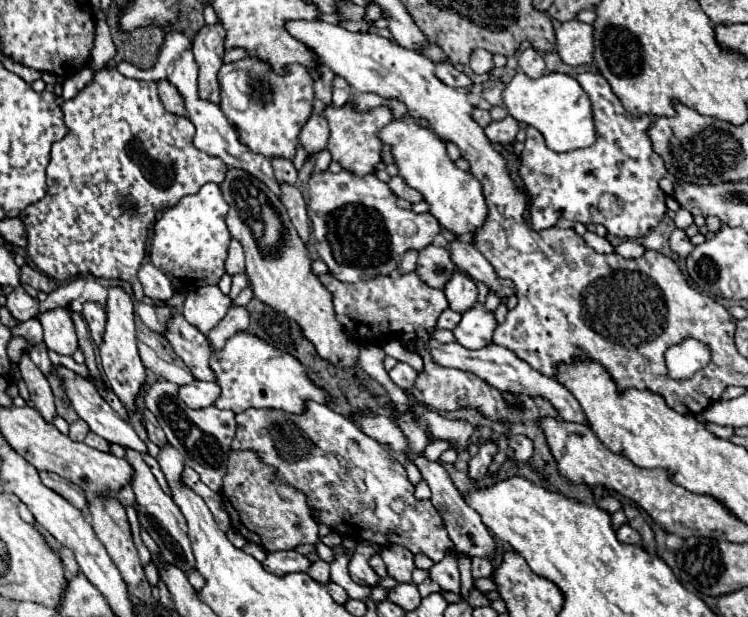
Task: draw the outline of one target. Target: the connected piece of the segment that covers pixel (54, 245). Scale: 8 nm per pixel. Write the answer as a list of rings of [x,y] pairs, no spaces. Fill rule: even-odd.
[[[111,66],[97,70],[93,80],[75,98],[63,102],[61,110],[69,132],[51,148],[47,194],[19,214],[27,232],[25,250],[49,278],[69,280],[91,274],[107,280],[127,280],[133,286],[135,300],[143,300],[137,272],[145,258],[147,234],[157,214],[177,204],[183,196],[195,194],[207,182],[221,184],[227,166],[223,160],[207,156],[193,146],[193,122],[163,108],[155,82],[125,78]]]

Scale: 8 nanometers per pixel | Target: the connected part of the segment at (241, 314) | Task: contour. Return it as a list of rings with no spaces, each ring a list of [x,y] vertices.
[[[239,306],[239,308],[229,308],[227,316],[207,334],[209,338],[209,344],[213,348],[223,348],[223,344],[235,334],[235,332],[241,332],[249,326],[249,312]]]

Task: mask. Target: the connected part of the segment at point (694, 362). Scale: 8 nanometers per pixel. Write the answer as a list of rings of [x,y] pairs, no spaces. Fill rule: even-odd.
[[[685,338],[675,346],[669,346],[665,352],[665,366],[667,366],[667,376],[673,380],[685,380],[691,378],[695,372],[705,368],[711,360],[711,350],[695,340],[695,338]]]

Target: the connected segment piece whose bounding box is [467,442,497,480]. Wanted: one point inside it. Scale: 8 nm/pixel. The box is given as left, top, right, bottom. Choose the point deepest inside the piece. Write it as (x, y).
(478, 465)

